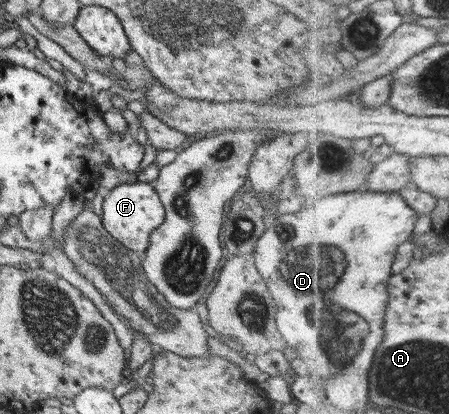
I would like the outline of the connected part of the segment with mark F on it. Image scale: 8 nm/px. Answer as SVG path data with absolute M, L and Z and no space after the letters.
M149 182L119 184L109 190L102 201L101 223L105 231L121 245L133 252L143 253L148 246L150 233L164 220L164 209L158 195Z

